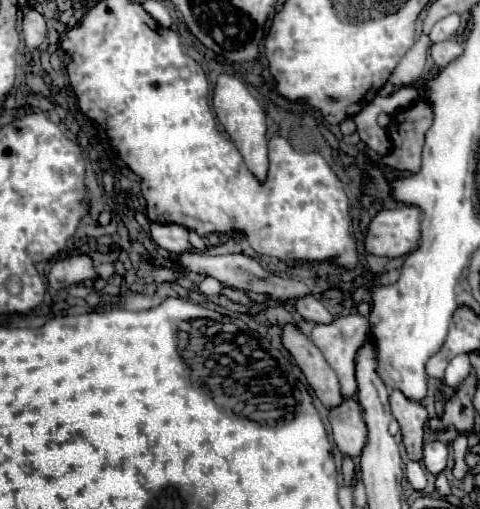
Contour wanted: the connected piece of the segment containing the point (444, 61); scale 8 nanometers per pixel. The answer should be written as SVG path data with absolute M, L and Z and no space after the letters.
M445 40L445 42L435 42L431 44L431 56L433 56L433 62L437 66L447 66L453 58L457 58L459 54L463 52L463 46L459 42L453 42L453 40Z

